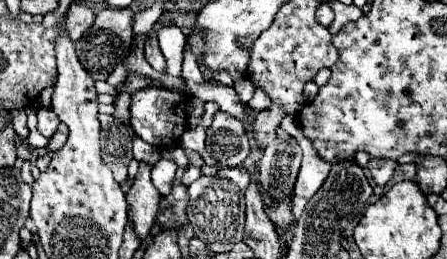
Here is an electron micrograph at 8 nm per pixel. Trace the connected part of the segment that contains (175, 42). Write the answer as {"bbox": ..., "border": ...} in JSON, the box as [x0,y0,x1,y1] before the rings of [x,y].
{"bbox":[158,25,186,77],"border":[[[164,25],[158,29],[158,41],[160,41],[160,51],[166,57],[166,73],[172,77],[180,77],[182,71],[182,47],[186,35],[182,33],[180,27],[176,25]]]}

